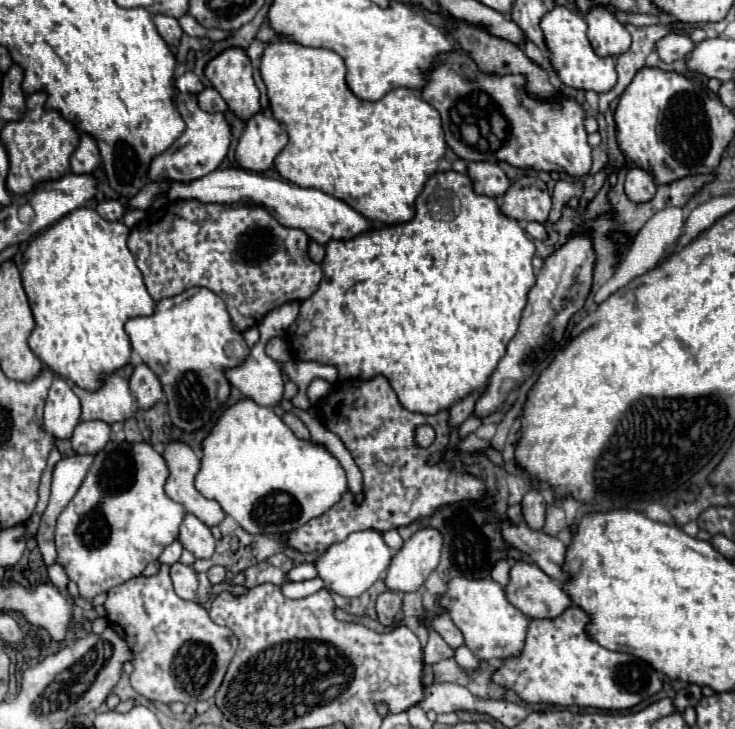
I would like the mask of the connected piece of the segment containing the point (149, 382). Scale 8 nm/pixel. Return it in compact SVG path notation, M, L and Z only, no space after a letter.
M145 363L135 367L135 371L129 379L129 389L131 389L133 397L137 399L139 407L143 407L143 409L149 409L151 405L155 405L163 397L161 381Z

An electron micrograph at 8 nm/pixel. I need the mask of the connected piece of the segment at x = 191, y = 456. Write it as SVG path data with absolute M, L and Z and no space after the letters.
M169 441L165 445L163 457L169 467L165 493L175 503L183 505L187 513L199 517L205 525L219 525L219 521L225 517L223 509L217 501L205 499L193 485L193 479L199 471L199 457L195 455L195 451L183 441Z

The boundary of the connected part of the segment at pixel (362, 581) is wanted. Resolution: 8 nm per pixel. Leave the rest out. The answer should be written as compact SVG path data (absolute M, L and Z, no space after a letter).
M357 531L351 533L345 541L331 545L319 559L317 559L317 571L319 577L325 581L325 585L345 597L357 597L365 593L379 577L381 573L389 567L391 561L391 549L385 543L383 535L379 531Z

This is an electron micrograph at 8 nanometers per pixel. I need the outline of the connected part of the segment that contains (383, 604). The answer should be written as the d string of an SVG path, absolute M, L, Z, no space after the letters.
M385 591L385 593L381 593L381 595L377 597L375 609L377 609L377 617L379 617L379 623L381 623L381 625L385 625L385 627L393 625L393 619L395 619L395 615L397 615L399 609L401 609L401 595L395 593L395 591Z

